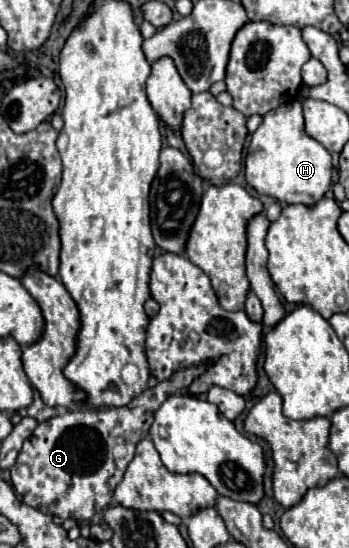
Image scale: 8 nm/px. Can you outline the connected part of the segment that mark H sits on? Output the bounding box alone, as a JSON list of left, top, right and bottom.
[245,103,331,205]

